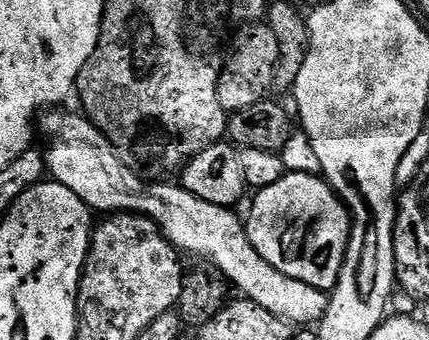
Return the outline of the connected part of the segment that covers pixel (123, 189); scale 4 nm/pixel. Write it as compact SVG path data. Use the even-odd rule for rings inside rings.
M52 108L47 112L41 113L38 118L38 126L45 130L52 137L52 147L46 150L46 170L55 181L60 182L74 196L78 196L85 202L89 210L99 212L101 215L111 216L113 214L139 214L142 218L149 218L156 223L161 234L176 247L177 251L183 252L188 256L195 256L200 260L207 260L224 273L233 287L241 290L243 297L247 301L258 304L266 308L274 316L283 318L289 324L316 324L323 318L328 307L329 295L318 288L310 288L310 284L302 284L300 280L290 280L278 268L266 264L262 256L250 244L245 223L229 207L219 206L218 204L206 204L206 200L198 200L183 185L164 186L168 184L153 184L151 181L140 178L116 155L116 149L106 140L106 136L94 123L89 122L83 113L63 114L63 109Z

